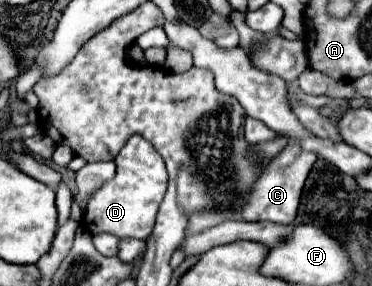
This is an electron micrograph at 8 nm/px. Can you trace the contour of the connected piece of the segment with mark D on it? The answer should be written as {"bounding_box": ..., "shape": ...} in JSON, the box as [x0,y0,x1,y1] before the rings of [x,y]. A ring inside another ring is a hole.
{"bounding_box":[82,135,168,241],"shape":[[[132,135],[114,163],[116,177],[92,195],[82,219],[82,227],[88,229],[88,233],[92,235],[104,231],[116,237],[134,237],[146,241],[154,229],[158,207],[168,189],[168,173],[164,161],[146,139],[142,139],[140,135]]]}

